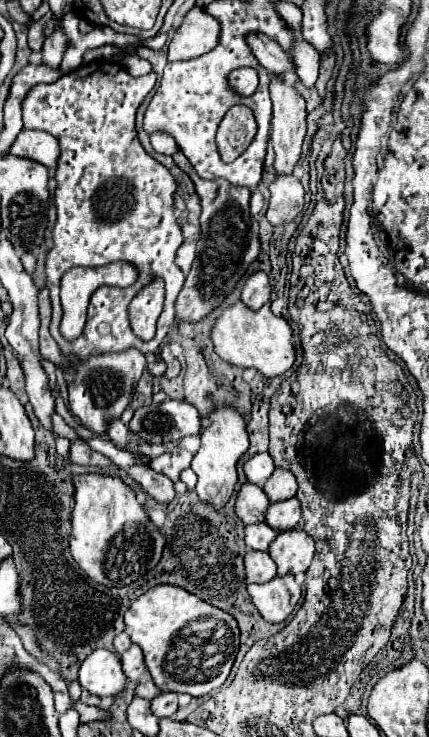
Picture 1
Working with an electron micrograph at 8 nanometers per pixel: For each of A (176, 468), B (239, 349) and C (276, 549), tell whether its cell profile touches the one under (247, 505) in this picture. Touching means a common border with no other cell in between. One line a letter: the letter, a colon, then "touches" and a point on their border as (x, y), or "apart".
A: apart
B: apart
C: apart

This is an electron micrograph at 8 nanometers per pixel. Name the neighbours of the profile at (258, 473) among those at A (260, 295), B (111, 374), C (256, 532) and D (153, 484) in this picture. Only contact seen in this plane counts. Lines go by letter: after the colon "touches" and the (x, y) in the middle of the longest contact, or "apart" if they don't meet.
A: apart
B: apart
C: apart
D: apart

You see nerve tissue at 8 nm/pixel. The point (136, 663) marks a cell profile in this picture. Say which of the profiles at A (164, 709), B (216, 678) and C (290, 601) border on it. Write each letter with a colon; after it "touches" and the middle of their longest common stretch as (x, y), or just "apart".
A: apart
B: touches (141, 652)
C: apart

